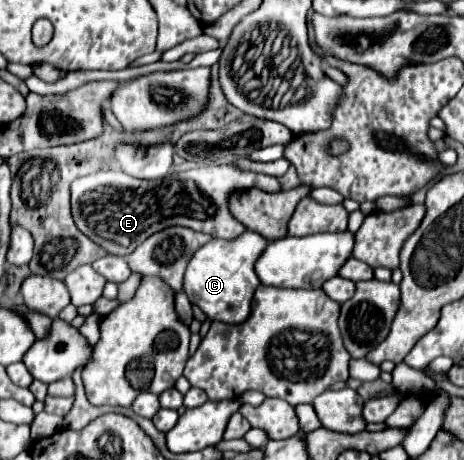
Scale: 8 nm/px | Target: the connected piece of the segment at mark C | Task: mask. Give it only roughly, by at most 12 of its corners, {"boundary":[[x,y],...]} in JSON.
{"boundary":[[212,239],[182,291],[208,319],[242,323],[266,239]]}

